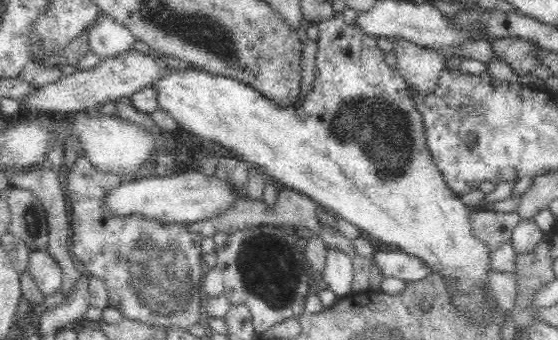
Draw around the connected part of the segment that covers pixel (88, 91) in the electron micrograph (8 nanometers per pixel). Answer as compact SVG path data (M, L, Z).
M129 48L115 58L103 59L94 69L87 72L78 70L71 76L61 77L57 82L37 86L35 93L29 94L20 103L21 109L23 113L32 114L34 112L73 113L73 111L95 108L109 101L130 98L134 93L151 85L161 75L167 74L169 69L173 69L173 66Z

